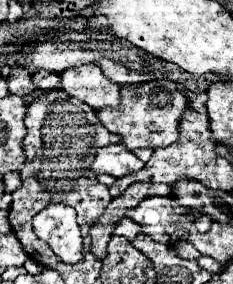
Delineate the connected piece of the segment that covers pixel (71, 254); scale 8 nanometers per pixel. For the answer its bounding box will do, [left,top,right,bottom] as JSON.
[32,203,82,263]

